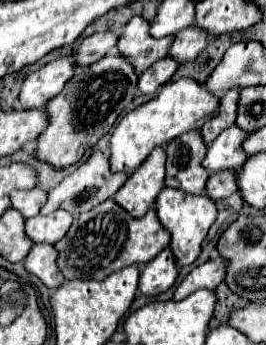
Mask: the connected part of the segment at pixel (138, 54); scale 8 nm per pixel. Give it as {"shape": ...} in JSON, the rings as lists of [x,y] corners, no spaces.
{"shape":[[[134,16],[118,40],[120,54],[134,64],[138,74],[150,68],[156,60],[164,58],[168,54],[168,44],[172,44],[172,36],[160,40],[148,36],[148,26],[150,22],[146,18]]]}

